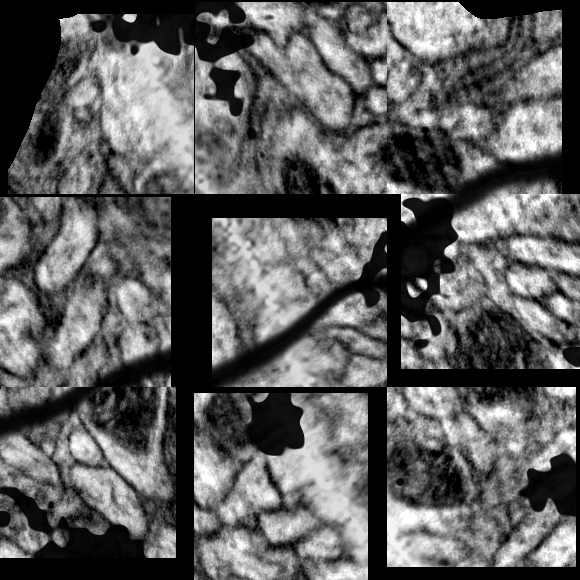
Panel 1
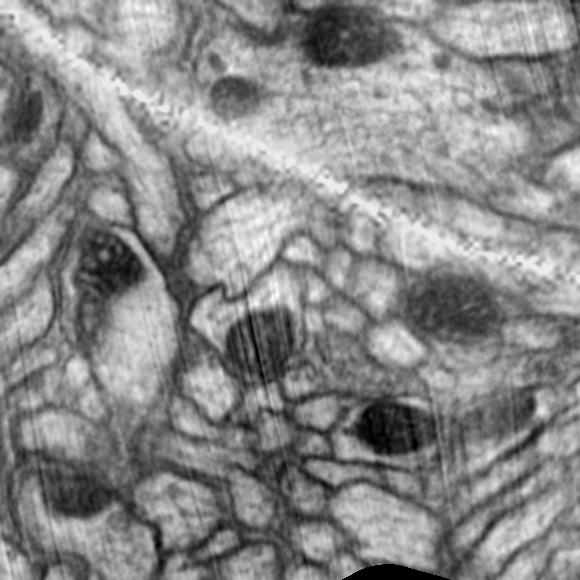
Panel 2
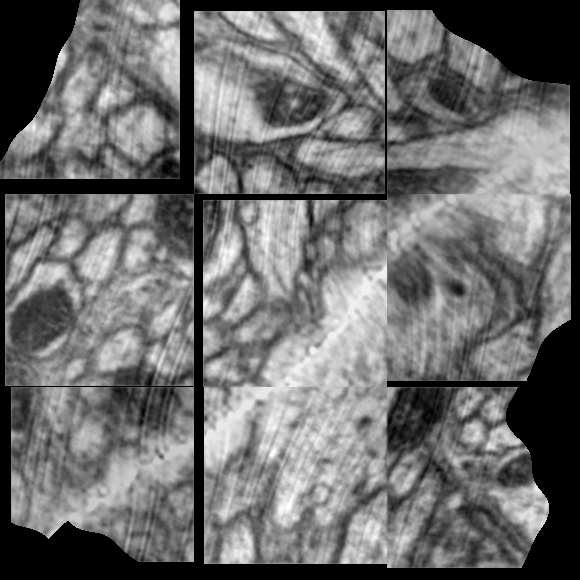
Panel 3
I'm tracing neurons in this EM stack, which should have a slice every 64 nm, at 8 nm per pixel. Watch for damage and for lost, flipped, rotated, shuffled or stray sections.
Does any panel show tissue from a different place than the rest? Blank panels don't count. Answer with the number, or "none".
none

